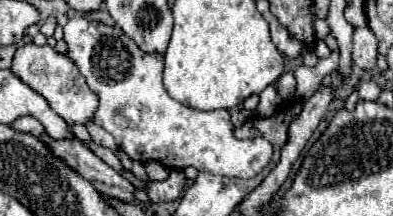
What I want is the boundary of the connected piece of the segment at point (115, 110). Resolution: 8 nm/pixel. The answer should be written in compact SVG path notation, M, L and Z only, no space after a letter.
M73 16L65 24L65 40L69 44L67 56L77 64L79 72L87 78L87 84L93 92L99 94L99 108L95 112L95 124L111 132L117 144L131 160L157 160L167 168L183 170L187 166L195 166L197 170L205 170L219 176L235 176L235 178L253 178L257 176L271 160L271 144L265 138L237 140L233 136L233 124L227 110L211 110L201 112L189 108L177 100L173 100L163 88L163 56L143 52L119 26L107 26L101 22L85 20L83 16Z

